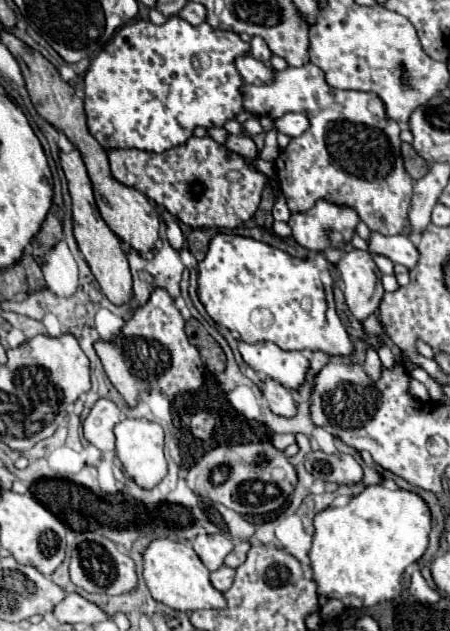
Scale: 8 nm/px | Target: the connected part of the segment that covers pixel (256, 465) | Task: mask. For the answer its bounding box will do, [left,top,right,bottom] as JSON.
[187,441,297,515]

